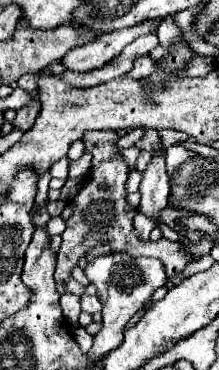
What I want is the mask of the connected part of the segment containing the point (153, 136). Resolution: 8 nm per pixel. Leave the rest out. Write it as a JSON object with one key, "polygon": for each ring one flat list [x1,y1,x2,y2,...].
{"polygon":[[146,129,144,137,138,141,136,147,138,149,146,149,150,155,154,155,156,149,162,149,162,139,160,139,158,131,154,131,154,129]]}

